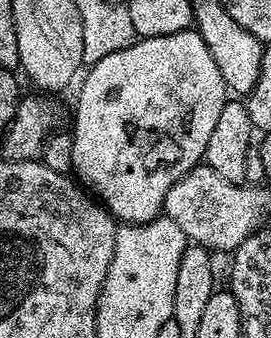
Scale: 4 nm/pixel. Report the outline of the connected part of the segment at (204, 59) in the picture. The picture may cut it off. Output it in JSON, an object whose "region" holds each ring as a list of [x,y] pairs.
{"region":[[[191,27],[184,31],[176,31],[172,35],[156,35],[155,37],[143,37],[134,45],[125,47],[124,50],[114,51],[105,55],[99,62],[89,66],[81,78],[82,86],[78,89],[78,102],[74,105],[74,129],[72,128],[72,173],[75,178],[101,204],[105,205],[110,216],[119,222],[128,225],[142,225],[146,221],[152,221],[163,212],[164,203],[168,191],[188,171],[205,158],[208,139],[212,136],[212,130],[220,119],[220,111],[224,111],[228,100],[228,90],[224,79],[220,79],[220,71],[216,68],[216,62],[212,60],[212,54],[208,51],[208,43]]]}

